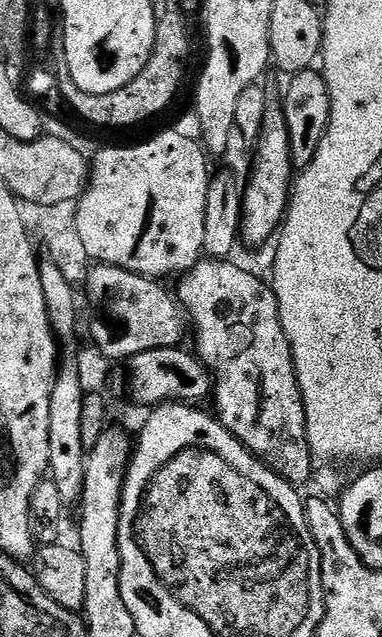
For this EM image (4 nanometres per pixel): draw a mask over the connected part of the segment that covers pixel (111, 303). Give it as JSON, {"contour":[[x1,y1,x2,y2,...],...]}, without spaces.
{"contour":[[91,266,88,273,88,301,104,317,92,321,94,345,100,353,113,362,137,357,142,351,175,349,181,344,184,332,189,332,190,322,184,306,171,288,163,289,159,280,143,277,140,273,122,267]]}

